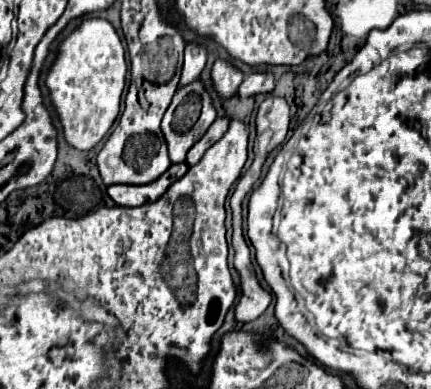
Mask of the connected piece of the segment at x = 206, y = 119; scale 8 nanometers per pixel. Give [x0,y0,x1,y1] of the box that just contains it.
[161,78,217,164]

